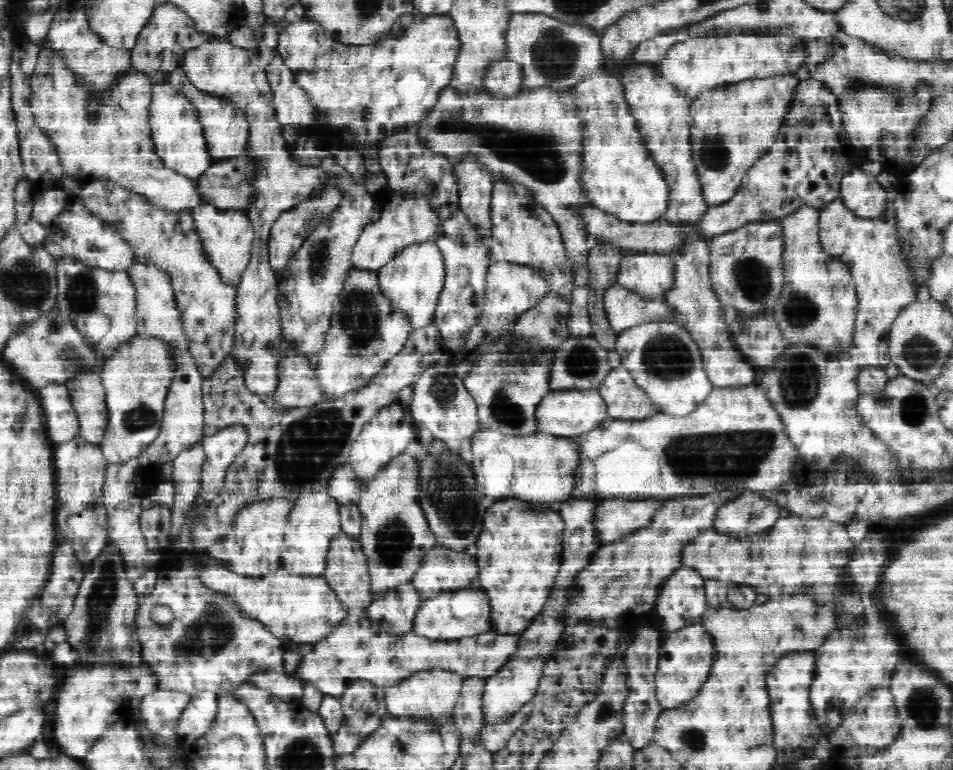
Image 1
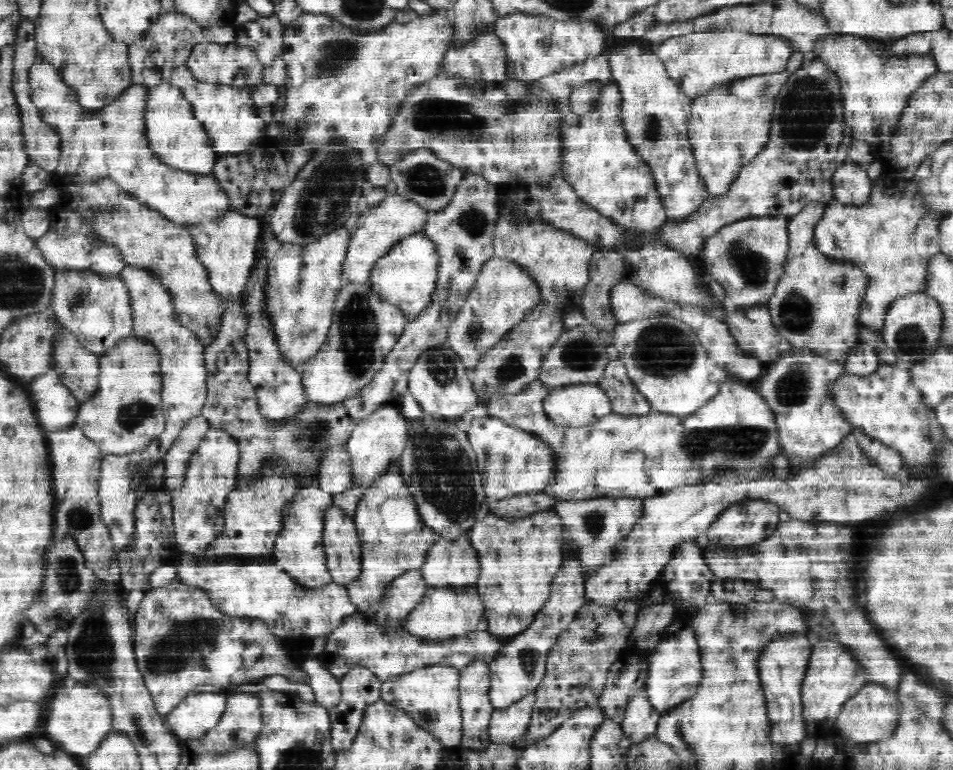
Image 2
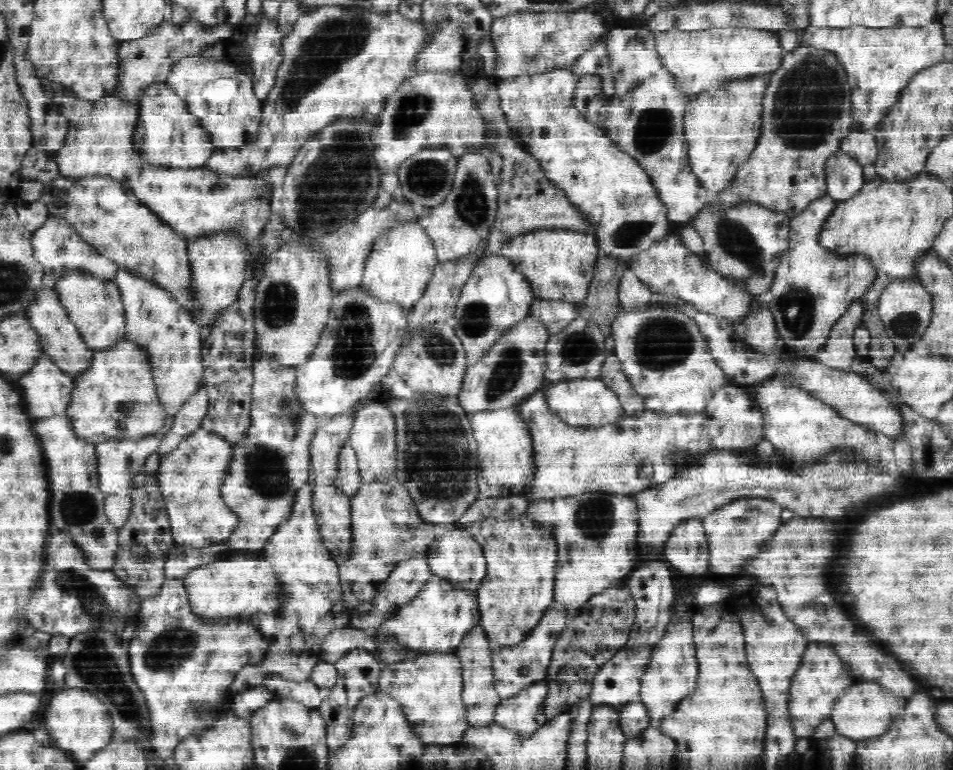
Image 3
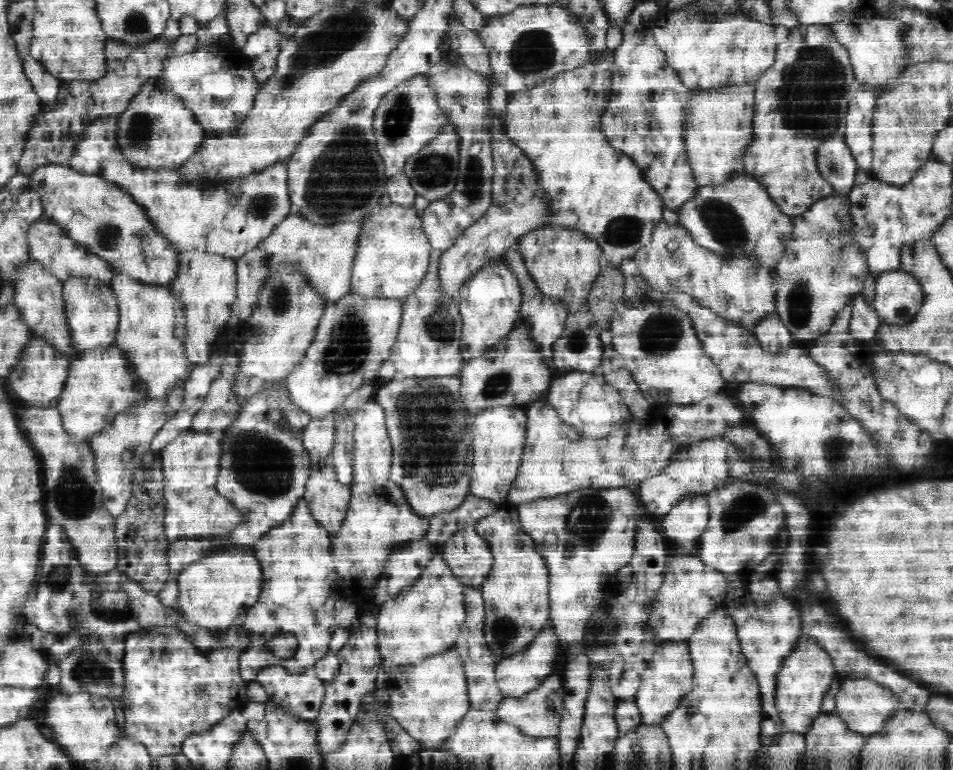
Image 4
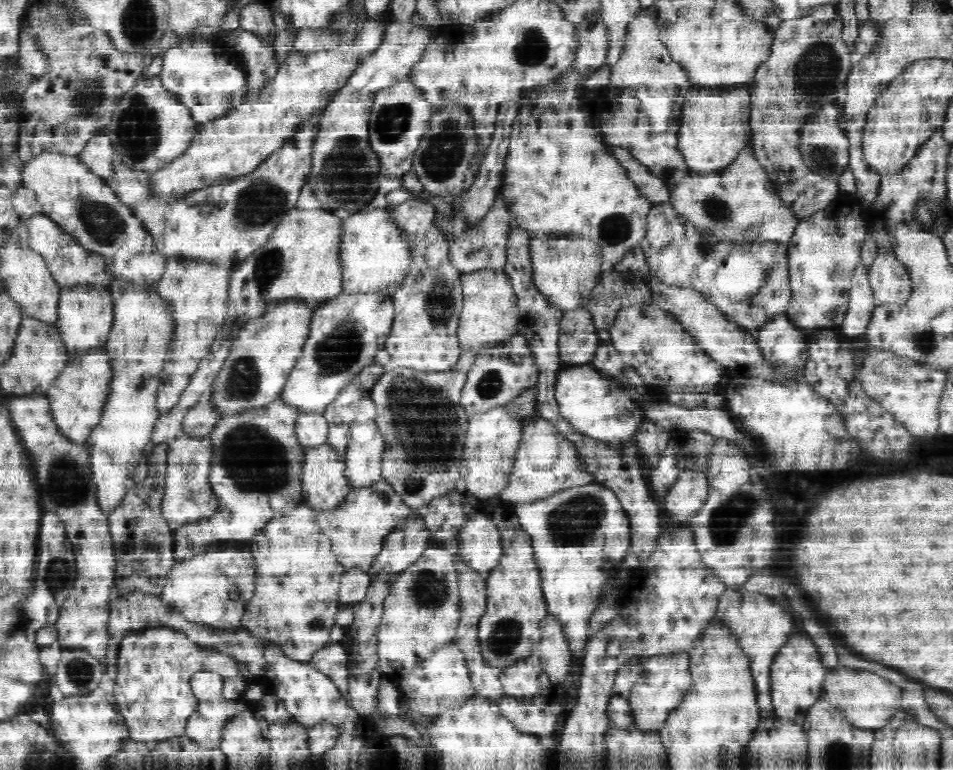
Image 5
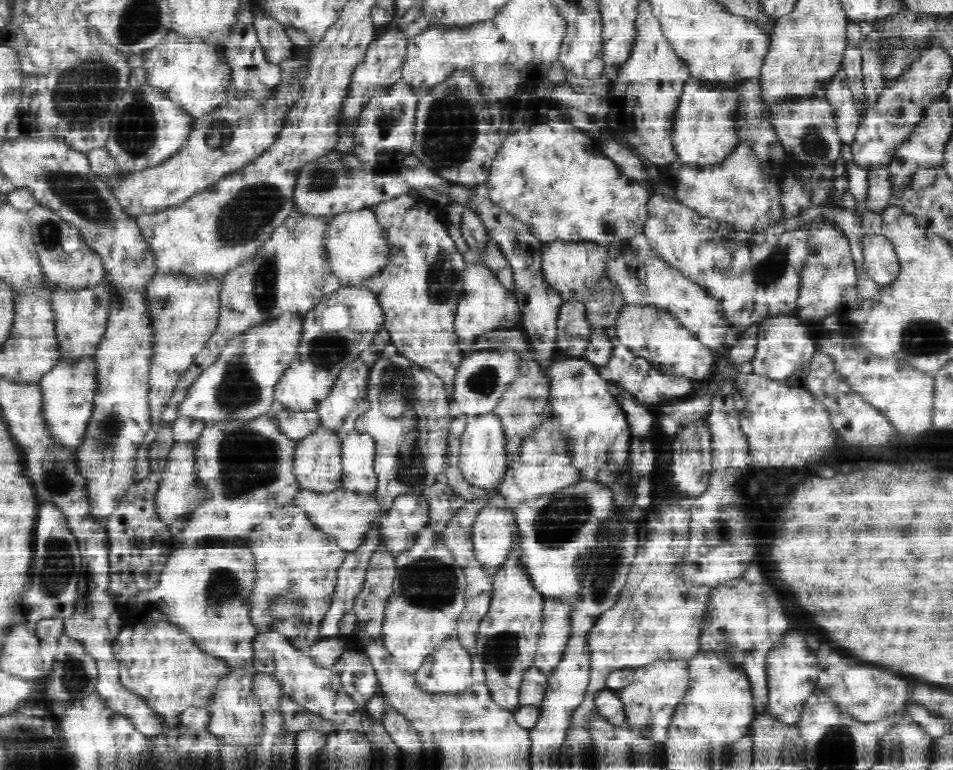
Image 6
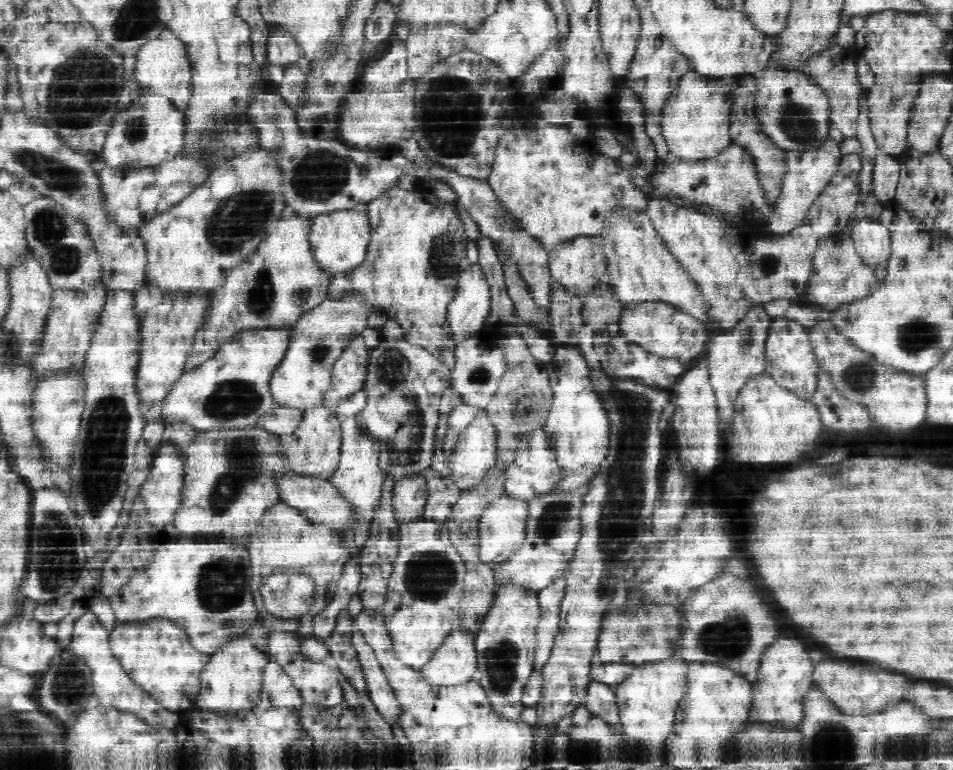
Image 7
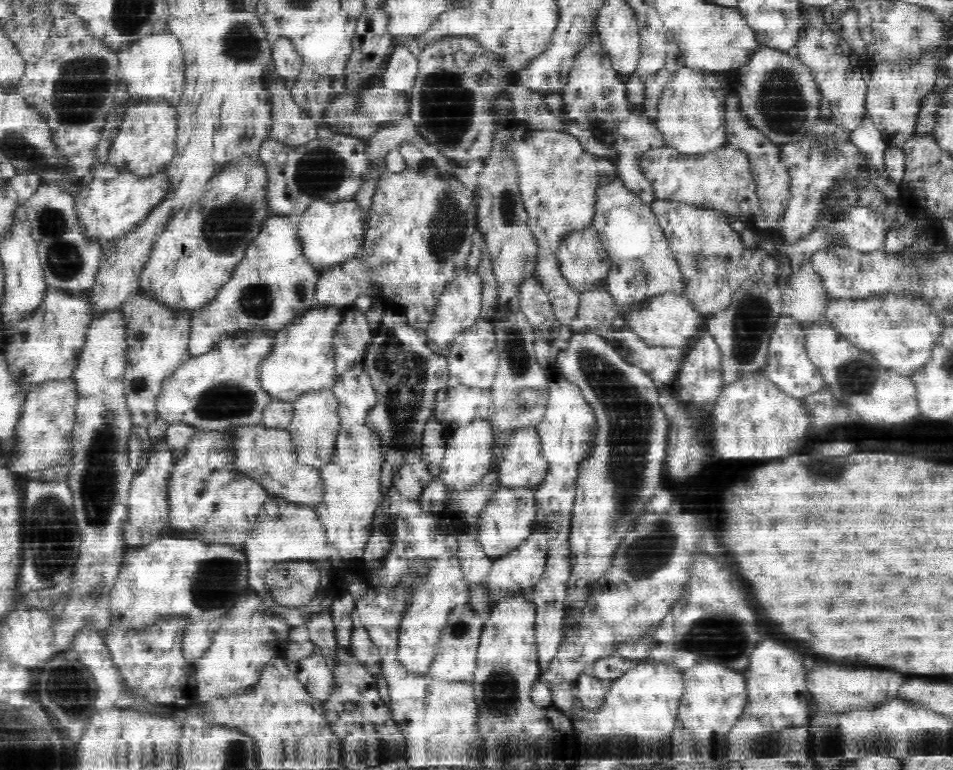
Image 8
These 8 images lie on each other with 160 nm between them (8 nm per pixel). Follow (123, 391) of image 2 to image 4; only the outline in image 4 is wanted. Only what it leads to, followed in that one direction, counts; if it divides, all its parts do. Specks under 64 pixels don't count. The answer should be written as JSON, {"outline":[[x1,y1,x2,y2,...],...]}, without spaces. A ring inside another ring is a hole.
{"outline":[[114,345,83,353,78,360,71,362,64,388,54,402,62,417,64,430,72,436,72,440,80,442,102,431,112,422,117,412,137,403,145,391,141,390,139,380,133,375,128,361]]}

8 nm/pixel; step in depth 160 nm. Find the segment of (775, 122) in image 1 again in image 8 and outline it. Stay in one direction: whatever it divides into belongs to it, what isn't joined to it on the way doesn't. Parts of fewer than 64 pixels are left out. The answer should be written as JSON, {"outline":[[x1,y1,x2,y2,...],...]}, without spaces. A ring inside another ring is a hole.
{"outline":[[686,66,677,70,658,99,655,118,666,145,684,155,704,155,725,146,728,134,724,134,724,90,730,90,731,84,729,76,715,71,697,71]]}

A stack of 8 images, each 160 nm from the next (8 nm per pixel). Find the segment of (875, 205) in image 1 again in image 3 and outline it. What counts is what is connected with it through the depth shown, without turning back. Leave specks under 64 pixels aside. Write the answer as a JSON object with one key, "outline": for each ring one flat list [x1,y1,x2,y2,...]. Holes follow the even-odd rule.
{"outline":[[838,149,825,162,827,196,843,201,852,198,864,186,863,166,842,149]]}

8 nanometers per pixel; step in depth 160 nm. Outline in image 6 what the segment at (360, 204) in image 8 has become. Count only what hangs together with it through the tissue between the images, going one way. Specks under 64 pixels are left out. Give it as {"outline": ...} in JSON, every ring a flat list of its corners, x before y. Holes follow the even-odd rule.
{"outline":[[372,208,333,215,325,228,323,245,332,274,341,286,360,287,365,278,375,274,386,263,389,248]]}

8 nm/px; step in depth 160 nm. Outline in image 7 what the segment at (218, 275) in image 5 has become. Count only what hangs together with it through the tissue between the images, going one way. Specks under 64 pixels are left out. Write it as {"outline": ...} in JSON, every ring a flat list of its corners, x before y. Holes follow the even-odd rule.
{"outline":[[146,284,133,293,133,307,139,323,140,362,136,370,136,394,139,398,140,410,146,423,163,420,162,401,172,390,172,384,185,372,188,355,192,352,193,338,202,324,206,294,198,292,182,296,176,292,164,291,155,284]]}

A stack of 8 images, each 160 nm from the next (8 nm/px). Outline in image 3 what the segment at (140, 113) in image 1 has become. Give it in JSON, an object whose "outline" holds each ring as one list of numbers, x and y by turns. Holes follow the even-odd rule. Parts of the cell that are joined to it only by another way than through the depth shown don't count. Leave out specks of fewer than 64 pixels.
{"outline":[[43,80,62,105,60,111,68,117,68,130,64,146,58,152,59,174,82,178,110,176,132,190,160,220,184,240,203,239,208,236,235,236,252,245,274,218,271,203,271,184,258,176,233,177,212,172,205,166,198,168,156,167,140,161,133,142,139,103,122,101,114,94,95,102,80,100,60,84],[94,150,94,152,92,152],[110,150,112,152,102,152]]}

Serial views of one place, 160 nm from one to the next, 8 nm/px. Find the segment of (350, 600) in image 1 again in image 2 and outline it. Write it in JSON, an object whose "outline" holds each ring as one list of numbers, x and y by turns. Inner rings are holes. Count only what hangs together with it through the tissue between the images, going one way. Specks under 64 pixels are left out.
{"outline":[[333,502,324,513,323,547,334,583,345,586,360,574,361,540,352,516]]}

